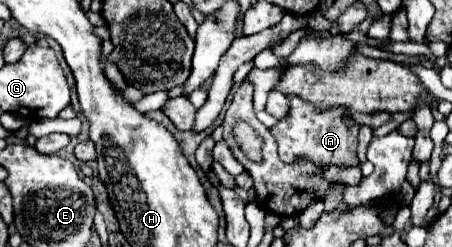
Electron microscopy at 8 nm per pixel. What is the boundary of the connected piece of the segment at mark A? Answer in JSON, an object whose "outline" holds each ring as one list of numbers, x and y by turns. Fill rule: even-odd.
{"outline":[[290,97,290,113,286,119,278,121,276,127,272,127,272,135,278,141,278,155,284,163,294,163,300,157,312,159,318,165,360,165,356,157,356,137,358,137,358,125,348,119,350,113,346,107,336,107,330,111,320,111,312,107,310,103,304,103,298,97]]}

